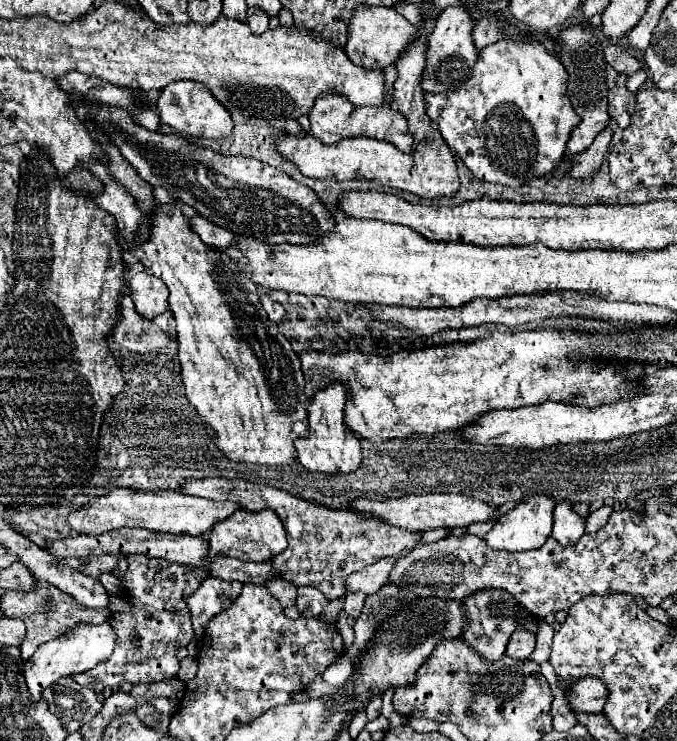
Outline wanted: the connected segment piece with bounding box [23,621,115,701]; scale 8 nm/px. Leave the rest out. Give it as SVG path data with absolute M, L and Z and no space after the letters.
M107 621L101 625L77 623L75 627L65 631L61 637L39 645L37 651L33 653L33 657L25 663L25 671L23 671L31 699L39 701L41 691L45 687L49 687L51 683L55 683L59 677L69 677L69 675L93 669L95 665L101 663L101 659L107 659L111 655L113 645L115 645L115 631Z

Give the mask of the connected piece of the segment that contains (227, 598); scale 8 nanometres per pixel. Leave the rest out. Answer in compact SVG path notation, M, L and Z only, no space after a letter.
M211 575L203 579L197 591L187 597L187 605L191 609L191 619L193 619L193 629L197 635L205 631L205 625L213 615L231 607L231 603L239 597L241 587L243 587L241 583L223 581Z

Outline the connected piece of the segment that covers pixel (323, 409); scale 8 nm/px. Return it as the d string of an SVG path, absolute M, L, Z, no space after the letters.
M335 381L333 385L319 389L311 399L307 407L307 423L309 423L309 437L297 439L295 449L301 465L309 471L319 471L319 473L351 473L359 467L361 463L361 447L359 439L349 427L345 425L345 415L343 415L343 405L347 403L345 387L343 383Z

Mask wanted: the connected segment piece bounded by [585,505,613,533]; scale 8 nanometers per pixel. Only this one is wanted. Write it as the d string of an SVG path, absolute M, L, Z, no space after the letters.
M603 505L603 507L599 507L597 511L593 511L593 513L587 517L587 527L585 527L585 531L587 531L587 533L599 531L599 529L607 523L607 519L609 519L611 513L613 513L613 507L611 507L611 505Z

